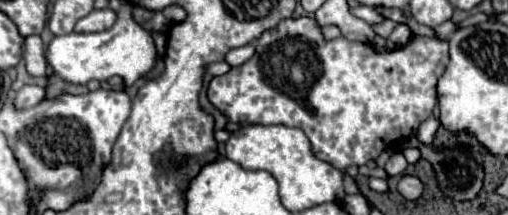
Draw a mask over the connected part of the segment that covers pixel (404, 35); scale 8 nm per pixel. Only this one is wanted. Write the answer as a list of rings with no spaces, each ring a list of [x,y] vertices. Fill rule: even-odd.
[[[399,23],[393,29],[393,33],[389,35],[387,45],[389,45],[389,49],[395,49],[395,47],[401,47],[403,43],[407,43],[407,39],[411,39],[411,27],[405,25],[405,23]]]

